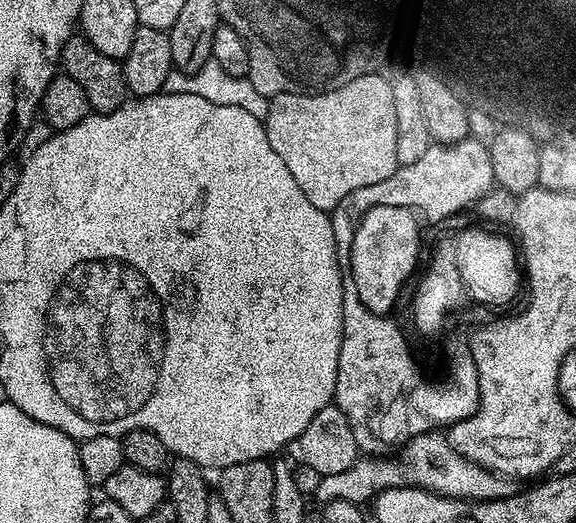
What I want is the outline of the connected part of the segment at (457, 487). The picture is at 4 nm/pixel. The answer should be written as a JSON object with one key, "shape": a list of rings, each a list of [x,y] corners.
{"shape":[[[438,430],[422,432],[418,436],[413,436],[401,449],[401,456],[402,460],[394,460],[398,458],[385,456],[359,458],[343,473],[323,476],[320,486],[316,486],[313,499],[319,500],[319,505],[322,506],[337,500],[366,506],[379,492],[389,488],[409,486],[422,488],[426,492],[435,492],[453,500],[481,502],[511,496],[516,490],[515,481],[490,472],[487,468],[481,468],[479,464],[474,464],[465,456],[461,456],[451,446],[449,439]]]}

